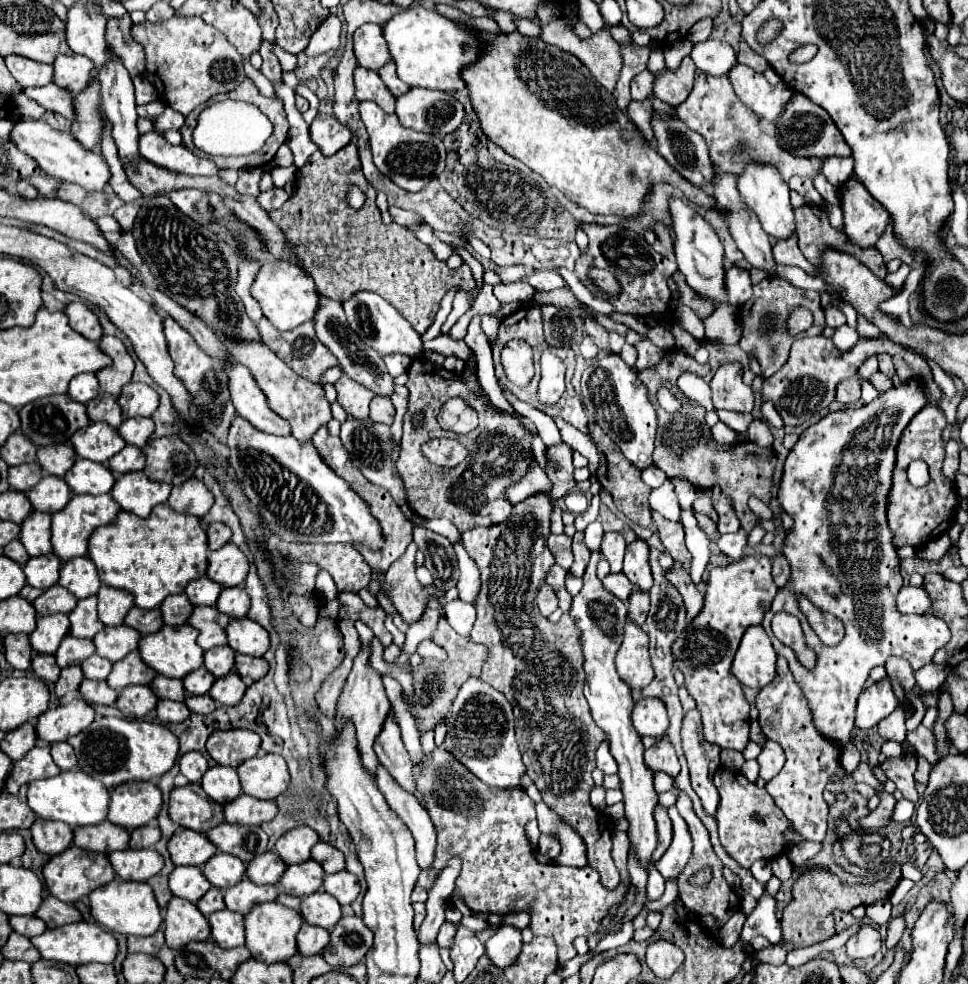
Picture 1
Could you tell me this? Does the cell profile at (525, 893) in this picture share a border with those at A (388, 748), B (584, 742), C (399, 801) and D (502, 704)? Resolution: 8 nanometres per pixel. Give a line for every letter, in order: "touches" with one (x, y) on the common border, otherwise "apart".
A: touches (414, 777)
B: touches (614, 865)
C: touches (436, 837)
D: touches (482, 779)

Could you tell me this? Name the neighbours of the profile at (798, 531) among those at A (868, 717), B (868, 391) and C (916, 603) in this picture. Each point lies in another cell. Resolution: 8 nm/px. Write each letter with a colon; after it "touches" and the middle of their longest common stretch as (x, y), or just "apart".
A: touches (856, 705)
B: touches (873, 400)
C: touches (902, 611)

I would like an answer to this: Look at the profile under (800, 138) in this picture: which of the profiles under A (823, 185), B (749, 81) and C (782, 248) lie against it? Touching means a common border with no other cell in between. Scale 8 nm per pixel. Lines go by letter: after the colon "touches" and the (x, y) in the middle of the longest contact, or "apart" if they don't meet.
A: apart
B: touches (784, 107)
C: apart

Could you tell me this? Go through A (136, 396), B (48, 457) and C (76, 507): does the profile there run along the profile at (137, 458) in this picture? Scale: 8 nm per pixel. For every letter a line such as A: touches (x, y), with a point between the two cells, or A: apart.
A: apart
B: apart
C: apart

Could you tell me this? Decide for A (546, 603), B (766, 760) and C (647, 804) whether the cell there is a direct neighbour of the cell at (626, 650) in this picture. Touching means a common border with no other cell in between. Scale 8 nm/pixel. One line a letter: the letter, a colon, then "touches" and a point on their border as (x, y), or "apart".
A: apart
B: apart
C: touches (614, 658)

